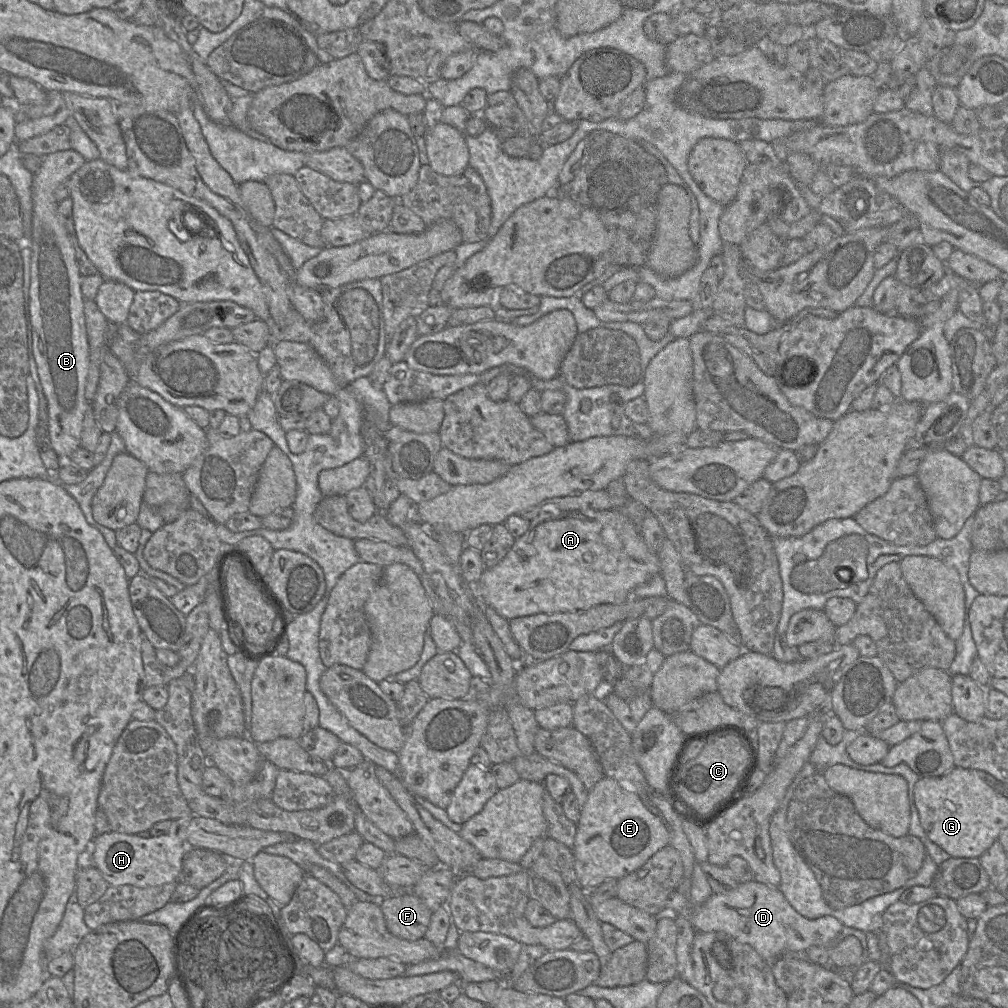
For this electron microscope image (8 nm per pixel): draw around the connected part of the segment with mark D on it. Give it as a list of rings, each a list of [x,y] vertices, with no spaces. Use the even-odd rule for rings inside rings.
[[[755,880],[739,883],[737,887],[724,893],[713,893],[700,907],[692,907],[683,894],[674,891],[666,899],[665,906],[675,910],[678,915],[688,915],[697,932],[724,932],[741,943],[749,944],[767,962],[775,961],[785,952],[806,951],[811,946],[830,944],[844,927],[838,919],[830,915],[817,919],[803,917],[791,906],[779,887]]]

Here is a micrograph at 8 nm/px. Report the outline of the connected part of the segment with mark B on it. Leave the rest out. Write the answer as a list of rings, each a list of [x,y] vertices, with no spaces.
[[[73,149],[54,152],[43,157],[40,169],[33,174],[31,235],[28,241],[23,242],[31,250],[27,327],[29,322],[32,333],[32,354],[42,391],[47,401],[47,446],[52,448],[63,461],[67,460],[81,446],[83,420],[87,409],[91,408],[91,402],[85,397],[89,372],[89,344],[84,315],[85,299],[81,292],[81,275],[75,250],[58,215],[59,203],[55,199],[54,192],[63,181],[70,178],[85,162],[85,158]]]

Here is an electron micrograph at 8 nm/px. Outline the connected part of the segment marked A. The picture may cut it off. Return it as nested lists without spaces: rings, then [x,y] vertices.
[[[544,505],[530,520],[528,530],[515,539],[506,556],[494,567],[484,569],[475,589],[485,605],[510,621],[534,614],[576,612],[600,604],[620,604],[632,597],[637,586],[657,574],[661,574],[657,554],[648,548],[639,530],[621,510],[562,511],[556,505]]]

